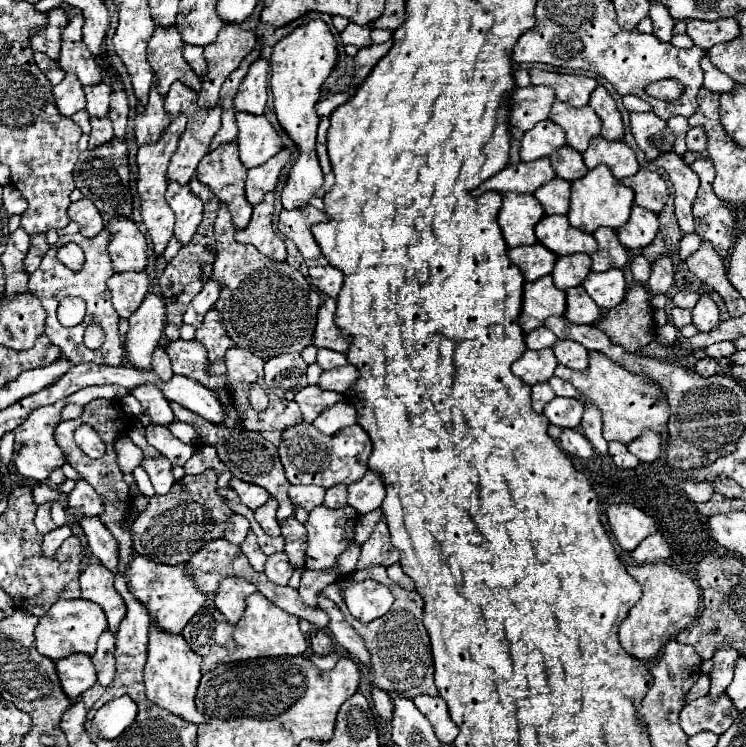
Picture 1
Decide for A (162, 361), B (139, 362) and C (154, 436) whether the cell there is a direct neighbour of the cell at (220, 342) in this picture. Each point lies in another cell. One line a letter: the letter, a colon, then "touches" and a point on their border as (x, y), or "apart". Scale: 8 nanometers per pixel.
A: apart
B: apart
C: apart

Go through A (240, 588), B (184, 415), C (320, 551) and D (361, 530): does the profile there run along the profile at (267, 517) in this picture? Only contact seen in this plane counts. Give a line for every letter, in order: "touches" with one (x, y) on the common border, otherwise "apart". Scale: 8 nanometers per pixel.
A: apart
B: touches (277, 508)
C: apart
D: apart

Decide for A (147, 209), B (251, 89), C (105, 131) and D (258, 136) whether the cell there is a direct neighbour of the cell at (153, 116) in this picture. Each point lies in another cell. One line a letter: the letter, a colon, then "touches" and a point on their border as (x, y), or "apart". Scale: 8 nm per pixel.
A: touches (159, 137)
B: apart
C: apart
D: apart

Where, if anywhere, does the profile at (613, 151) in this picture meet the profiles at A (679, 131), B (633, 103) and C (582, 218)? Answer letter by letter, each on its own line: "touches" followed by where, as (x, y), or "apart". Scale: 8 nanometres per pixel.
A: apart
B: apart
C: touches (608, 169)

